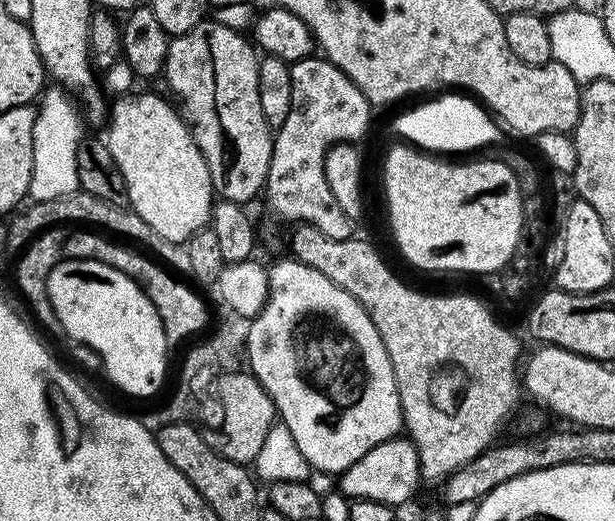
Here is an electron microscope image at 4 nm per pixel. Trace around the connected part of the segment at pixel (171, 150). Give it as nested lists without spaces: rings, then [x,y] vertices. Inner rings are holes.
[[[124,95],[116,104],[109,108],[111,125],[107,128],[105,143],[113,154],[117,166],[121,166],[121,174],[125,174],[127,183],[127,199],[130,207],[161,238],[186,241],[192,232],[196,231],[197,224],[191,220],[183,220],[179,211],[182,208],[191,208],[191,216],[195,220],[204,219],[205,210],[213,204],[213,189],[207,176],[207,166],[203,157],[199,155],[199,148],[195,139],[183,121],[182,115],[174,107],[171,108],[159,96]],[[167,156],[180,156],[183,160],[191,160],[197,175],[203,180],[187,180],[183,172],[175,176],[171,168],[167,168]]]

